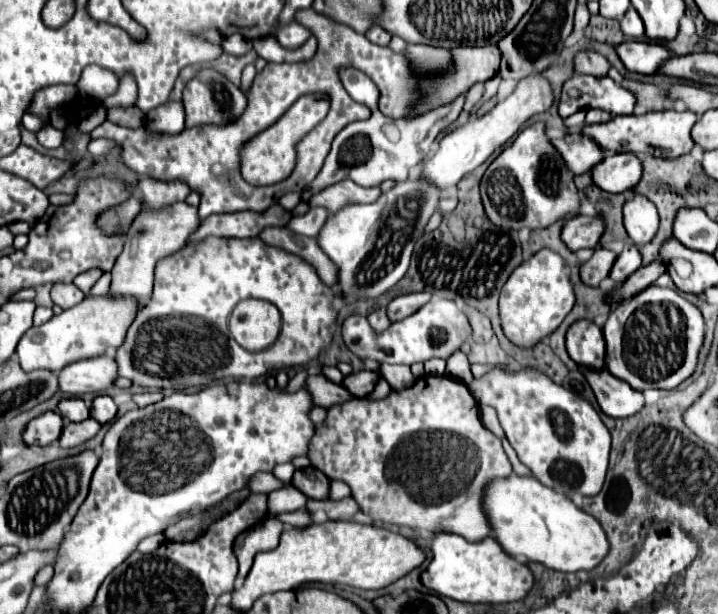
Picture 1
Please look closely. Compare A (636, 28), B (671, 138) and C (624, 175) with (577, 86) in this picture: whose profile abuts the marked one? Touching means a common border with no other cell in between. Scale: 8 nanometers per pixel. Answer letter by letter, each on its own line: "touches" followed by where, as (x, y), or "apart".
A: apart
B: touches (622, 114)
C: apart

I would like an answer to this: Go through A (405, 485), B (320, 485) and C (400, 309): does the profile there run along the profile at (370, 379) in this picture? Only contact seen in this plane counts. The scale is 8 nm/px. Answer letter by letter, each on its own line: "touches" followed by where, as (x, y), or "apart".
A: touches (361, 397)
B: apart
C: apart

